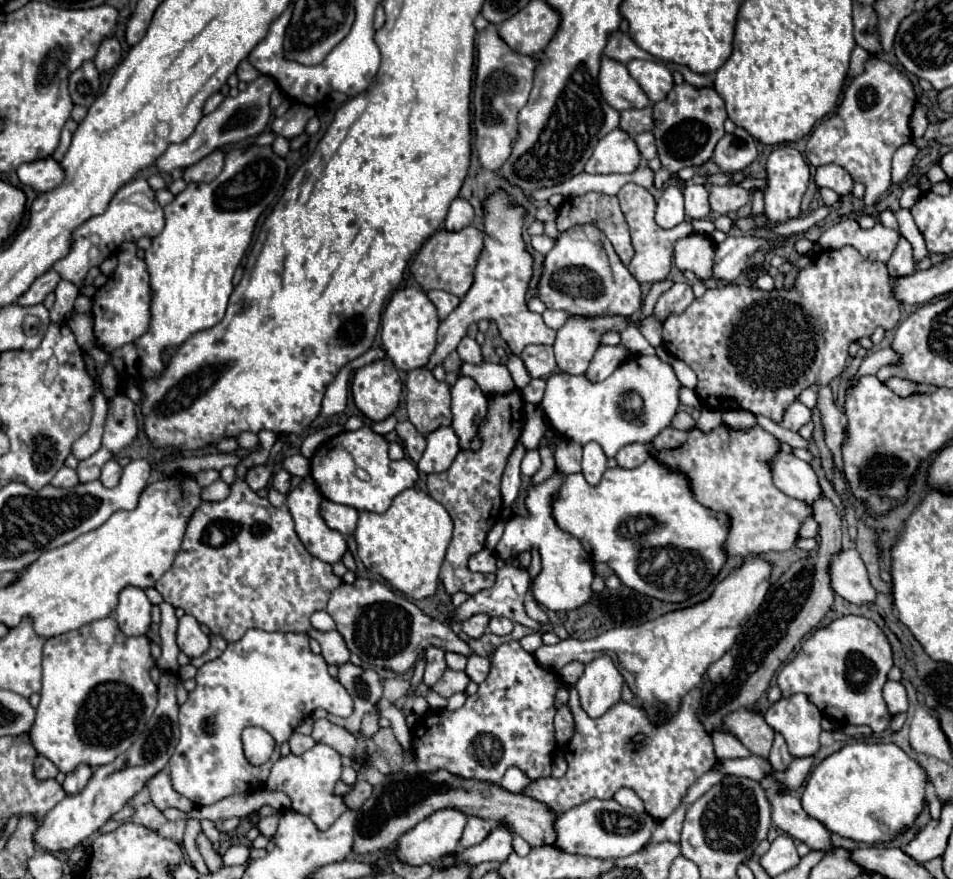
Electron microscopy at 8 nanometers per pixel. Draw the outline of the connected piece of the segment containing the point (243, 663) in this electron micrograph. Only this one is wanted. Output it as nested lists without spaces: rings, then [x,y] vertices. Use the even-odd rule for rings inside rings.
[[[249,629],[249,631],[243,635],[243,639],[235,641],[235,643],[229,643],[227,649],[223,651],[223,655],[221,655],[219,659],[205,663],[205,665],[197,671],[197,677],[195,677],[195,679],[197,679],[195,691],[191,691],[189,697],[187,697],[187,701],[179,707],[181,739],[179,739],[179,743],[177,743],[177,747],[175,747],[175,753],[173,753],[173,757],[171,757],[173,763],[169,761],[169,775],[171,775],[171,767],[173,767],[173,789],[175,789],[177,793],[185,795],[187,799],[191,799],[197,807],[213,805],[213,803],[221,801],[223,797],[229,797],[229,795],[235,795],[235,793],[245,793],[245,791],[259,791],[259,789],[263,789],[265,779],[269,777],[271,765],[279,759],[279,747],[291,737],[291,733],[295,731],[295,727],[297,727],[305,717],[309,717],[317,707],[323,707],[323,709],[329,711],[331,715],[339,715],[339,717],[349,717],[349,715],[353,713],[353,701],[349,699],[349,693],[345,691],[345,687],[341,687],[341,683],[339,683],[337,679],[329,677],[325,659],[323,659],[321,655],[313,655],[313,653],[311,653],[311,649],[309,649],[309,635],[307,635],[307,633],[267,633],[267,631],[261,631],[261,629]],[[251,725],[263,727],[263,729],[269,731],[269,733],[275,737],[275,741],[277,741],[277,747],[275,747],[273,757],[271,757],[265,765],[259,765],[259,767],[253,767],[253,765],[249,765],[249,763],[245,761],[243,747],[241,747],[241,731],[243,731],[245,727],[251,727]]]

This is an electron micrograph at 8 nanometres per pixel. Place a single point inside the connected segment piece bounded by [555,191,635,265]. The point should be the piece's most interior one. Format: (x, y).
(603, 211)

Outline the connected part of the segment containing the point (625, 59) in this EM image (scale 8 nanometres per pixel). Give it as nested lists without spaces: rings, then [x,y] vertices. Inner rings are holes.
[[[615,31],[609,37],[609,43],[605,47],[605,57],[615,59],[619,63],[629,63],[631,59],[653,59],[647,51],[639,49],[629,35],[623,35],[621,31]]]

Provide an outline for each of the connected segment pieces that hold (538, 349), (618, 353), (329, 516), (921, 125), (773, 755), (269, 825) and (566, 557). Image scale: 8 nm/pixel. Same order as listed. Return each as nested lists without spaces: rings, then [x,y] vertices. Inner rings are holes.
[[[527,345],[521,359],[533,379],[547,379],[547,375],[551,375],[557,367],[551,345]]]
[[[601,345],[591,363],[589,363],[589,369],[585,371],[585,377],[593,383],[597,381],[603,381],[607,379],[627,357],[629,357],[629,349],[625,349],[623,345],[617,345],[617,347],[609,347],[609,345]]]
[[[325,499],[321,503],[321,515],[323,515],[325,523],[331,529],[335,529],[335,531],[339,531],[343,535],[353,535],[353,531],[357,527],[357,519],[359,519],[359,511],[357,509],[333,503],[329,499]]]
[[[921,105],[915,107],[915,113],[911,117],[911,131],[913,131],[913,137],[923,137],[925,129],[927,129],[929,121],[927,121],[927,113]]]
[[[775,733],[775,741],[773,741],[773,747],[771,747],[771,753],[769,753],[769,761],[771,765],[777,769],[777,771],[783,771],[789,767],[791,763],[791,755],[787,751],[787,745],[785,745],[785,739],[781,733]]]
[[[279,813],[259,819],[257,827],[259,827],[259,831],[261,831],[265,837],[273,837],[273,835],[275,835],[275,831],[277,831],[277,823],[279,823]]]
[[[553,473],[549,479],[531,485],[527,491],[525,507],[529,511],[527,519],[509,519],[505,525],[505,533],[495,549],[497,557],[503,561],[513,561],[523,551],[537,549],[541,553],[541,563],[543,569],[537,579],[533,579],[533,597],[539,605],[551,611],[571,611],[581,607],[583,603],[589,601],[593,595],[591,583],[593,583],[593,559],[589,553],[583,549],[581,541],[569,533],[565,533],[553,519],[553,501],[559,497],[559,491],[563,487],[563,475]]]

